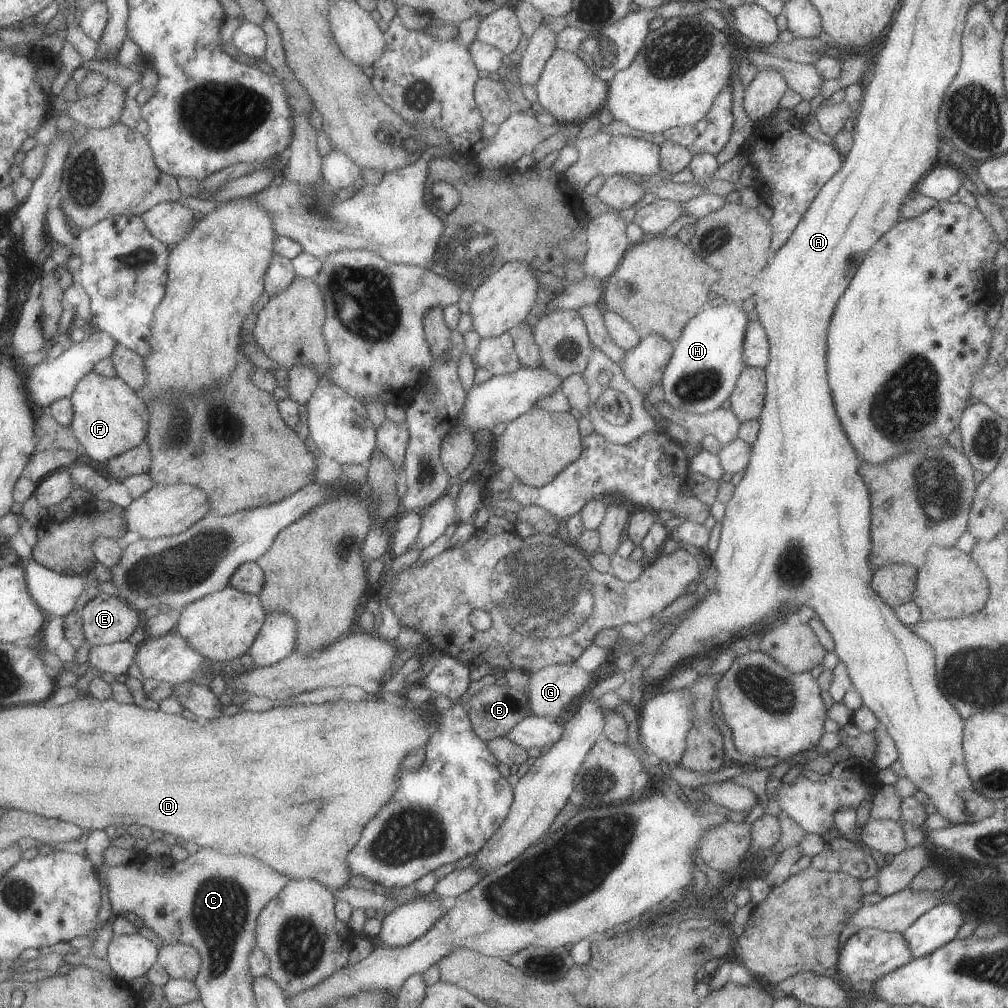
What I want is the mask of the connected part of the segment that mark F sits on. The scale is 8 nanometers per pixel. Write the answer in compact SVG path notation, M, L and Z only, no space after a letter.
M94 370L79 382L71 400L74 404L73 430L83 451L93 460L106 463L148 439L152 419L148 406L123 378L101 376Z

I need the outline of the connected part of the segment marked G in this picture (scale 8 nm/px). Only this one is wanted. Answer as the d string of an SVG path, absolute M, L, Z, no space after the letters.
M573 664L547 666L531 675L529 700L531 713L555 719L561 716L573 698L581 696L591 682L589 672Z

